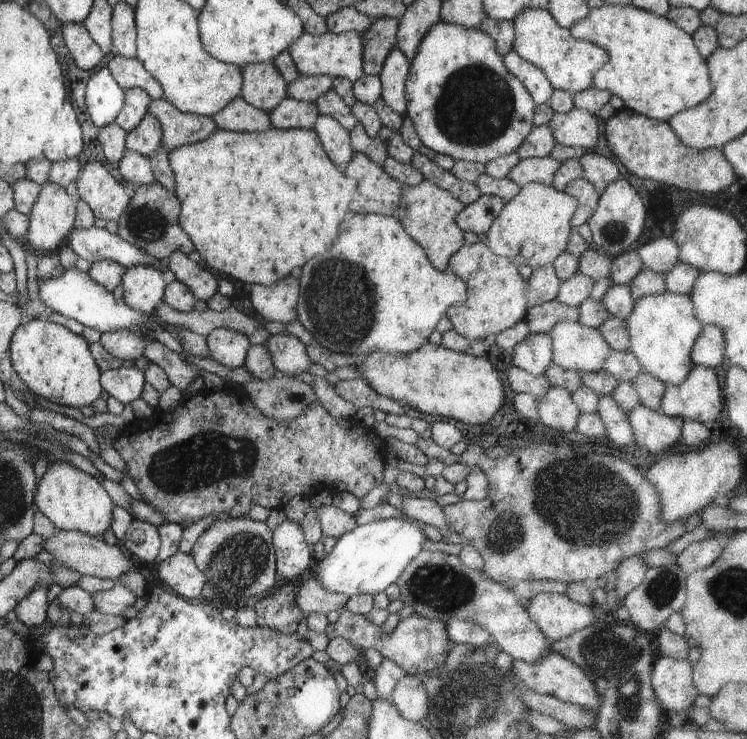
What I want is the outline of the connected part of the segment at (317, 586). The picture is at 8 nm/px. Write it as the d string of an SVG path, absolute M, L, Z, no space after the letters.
M312 573L302 580L296 596L298 607L304 616L310 613L328 614L332 610L344 609L349 598L344 593L331 593L327 591Z

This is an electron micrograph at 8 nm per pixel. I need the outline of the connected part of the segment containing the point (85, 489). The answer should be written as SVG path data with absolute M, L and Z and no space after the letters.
M55 458L49 462L35 497L38 510L60 530L78 531L100 537L106 533L112 522L114 504L102 484L96 482L90 474L84 474L75 465L59 458L58 461Z

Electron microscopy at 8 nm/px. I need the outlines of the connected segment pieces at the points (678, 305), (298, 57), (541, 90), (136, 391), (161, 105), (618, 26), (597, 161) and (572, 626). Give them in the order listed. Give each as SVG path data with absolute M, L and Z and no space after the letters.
M666 290L662 294L644 295L635 300L630 316L625 320L630 337L629 351L640 361L643 370L654 378L660 379L666 385L683 383L694 366L691 359L691 350L702 333L704 322L695 315L694 303L688 295L679 295Z
M326 31L321 35L304 32L295 41L292 41L287 51L300 75L326 75L332 78L347 78L354 82L365 74L363 69L363 37L362 34L354 31L341 33Z
M512 50L503 55L506 68L526 87L534 102L539 106L547 102L555 87L540 67L534 66Z
M120 367L104 371L102 385L110 397L123 405L140 398L147 383L144 373L136 367Z
M164 97L151 100L147 112L162 124L163 145L169 152L207 139L218 128L212 117L184 113Z
M631 4L602 5L590 9L585 17L571 24L569 29L576 39L596 43L607 50L609 61L595 72L593 85L619 96L624 102L624 108L629 111L666 122L676 113L703 103L714 92L710 68L706 59L698 52L693 36L664 15L657 15Z
M587 151L581 152L577 158L583 168L582 178L592 184L598 193L601 193L606 185L622 177L618 166L606 156Z
M539 593L528 602L528 614L550 641L570 637L571 634L595 623L592 606L576 602L564 593Z

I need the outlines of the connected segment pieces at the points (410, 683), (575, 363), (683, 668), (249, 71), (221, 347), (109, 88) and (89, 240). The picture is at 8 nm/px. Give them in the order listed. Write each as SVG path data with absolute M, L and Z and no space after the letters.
M404 675L392 691L391 700L404 718L420 722L430 712L430 696L422 676Z
M562 321L548 333L553 344L553 363L565 369L594 372L603 368L612 348L598 329L580 322Z
M660 656L654 659L651 685L657 702L668 712L687 712L700 702L700 689L695 685L696 662Z
M273 62L244 65L243 90L239 94L256 108L269 113L287 96L287 82Z
M224 327L211 330L205 339L209 356L216 362L233 369L244 366L247 350L250 348L247 335Z
M108 67L92 74L86 82L85 103L94 126L102 128L115 122L123 109L126 91L115 81Z
M95 226L87 229L72 229L71 233L68 233L66 244L79 256L83 265L108 259L126 268L144 263L157 269L168 269L164 261L151 257L140 250L140 247L126 242L116 233L112 234L106 229Z

